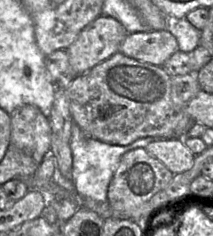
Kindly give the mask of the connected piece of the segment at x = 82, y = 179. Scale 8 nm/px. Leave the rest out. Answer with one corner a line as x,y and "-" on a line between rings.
73,121
71,140
69,142
73,157
72,180
65,178
61,174
57,167
57,161
52,180
55,184
71,194
77,193
81,199
91,199
99,203
107,202
108,187
119,166
122,156
130,150
145,148
149,143
156,140
162,139
155,139
154,137
140,138
125,146
106,144
100,140
87,137
80,127

